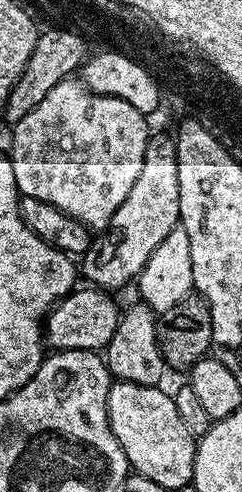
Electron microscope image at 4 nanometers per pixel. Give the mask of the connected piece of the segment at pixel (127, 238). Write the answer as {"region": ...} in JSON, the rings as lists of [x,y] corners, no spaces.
{"region":[[[153,133],[146,144],[146,156],[142,162],[142,172],[138,174],[138,180],[134,180],[134,188],[130,188],[130,196],[118,204],[118,212],[110,216],[110,224],[103,232],[92,239],[92,245],[88,251],[82,255],[78,270],[81,275],[89,278],[93,287],[117,292],[123,288],[127,282],[135,283],[140,277],[142,268],[146,260],[170,236],[172,230],[177,229],[180,221],[180,209],[178,208],[178,160],[176,159],[176,139],[171,133]]]}

